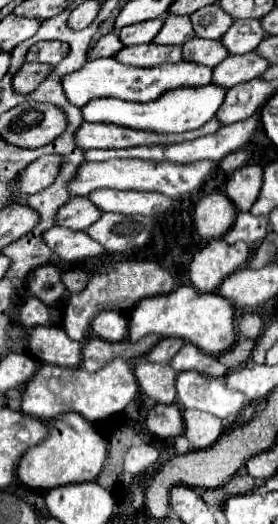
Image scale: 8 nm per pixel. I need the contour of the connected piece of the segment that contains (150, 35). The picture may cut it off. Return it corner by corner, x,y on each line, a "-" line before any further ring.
156,18
156,20
144,20
138,24
130,24
118,30
120,40
124,42
124,46
134,46
134,44
148,44
154,40
154,36
160,32
164,20

